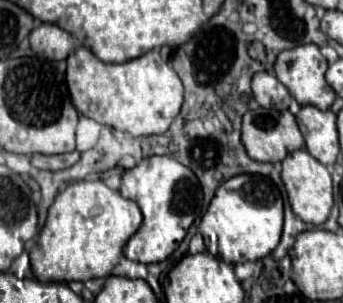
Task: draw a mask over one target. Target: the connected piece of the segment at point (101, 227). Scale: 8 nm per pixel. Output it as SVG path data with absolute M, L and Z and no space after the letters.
M81 180L73 184L57 194L47 222L29 252L33 274L41 282L87 282L91 278L111 276L123 254L123 246L143 222L139 206L123 198L117 190L107 188L105 182Z

